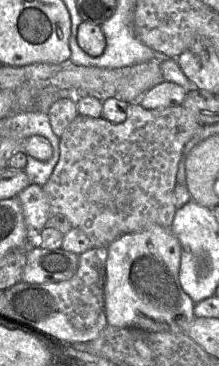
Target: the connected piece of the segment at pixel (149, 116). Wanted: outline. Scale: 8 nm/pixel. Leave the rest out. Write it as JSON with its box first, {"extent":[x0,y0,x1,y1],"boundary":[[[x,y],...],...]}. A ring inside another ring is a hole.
{"extent":[42,102,203,248],"boundary":[[[138,102],[129,103],[127,118],[122,123],[112,123],[103,117],[92,118],[78,115],[65,129],[60,136],[59,150],[60,157],[49,180],[42,186],[50,203],[50,217],[56,214],[64,215],[72,225],[85,233],[93,244],[93,248],[108,247],[108,245],[122,235],[148,230],[150,228],[162,227],[171,228],[176,213],[174,204],[174,189],[176,186],[176,174],[179,161],[185,145],[195,135],[198,128],[203,126],[183,107],[172,106],[166,108],[146,109]]]}

